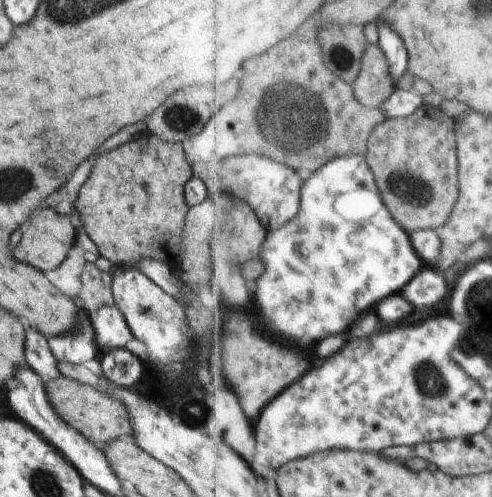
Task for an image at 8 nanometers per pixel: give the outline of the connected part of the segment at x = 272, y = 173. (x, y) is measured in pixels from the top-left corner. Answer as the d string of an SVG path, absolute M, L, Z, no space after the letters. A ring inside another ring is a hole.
M257 154L238 155L225 162L213 162L206 164L195 164L191 168L191 176L204 183L207 195L213 196L230 195L235 199L243 200L259 216L261 224L267 230L279 230L279 226L285 226L295 214L300 212L302 200L301 178L297 172L289 166L283 166L281 162L269 160Z

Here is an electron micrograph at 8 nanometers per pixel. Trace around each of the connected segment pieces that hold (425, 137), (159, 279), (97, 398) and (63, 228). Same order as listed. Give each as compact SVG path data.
M424 106L411 117L391 118L377 125L367 146L366 160L374 171L386 206L402 228L409 234L425 229L440 230L451 217L460 196L457 119L443 114L439 107Z
M145 258L139 260L133 269L143 274L148 280L151 280L154 286L161 288L165 294L170 295L171 298L178 303L184 300L182 280L178 281L177 278L169 272L168 266L165 263Z
M60 373L47 382L43 382L44 392L48 403L54 412L67 426L77 430L86 440L92 444L107 445L118 440L122 436L132 436L132 427L128 421L128 413L124 405L111 395L95 391L91 386L83 385L65 377Z
M42 207L35 209L30 218L22 225L21 240L10 251L11 257L23 265L31 266L39 272L54 270L65 260L74 242L74 229L66 214L59 215L53 208Z

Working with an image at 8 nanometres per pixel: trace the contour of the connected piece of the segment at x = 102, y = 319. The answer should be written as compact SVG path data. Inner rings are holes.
M103 305L95 312L91 322L95 347L99 354L111 349L124 349L125 343L133 336L125 325L123 316L113 305Z

